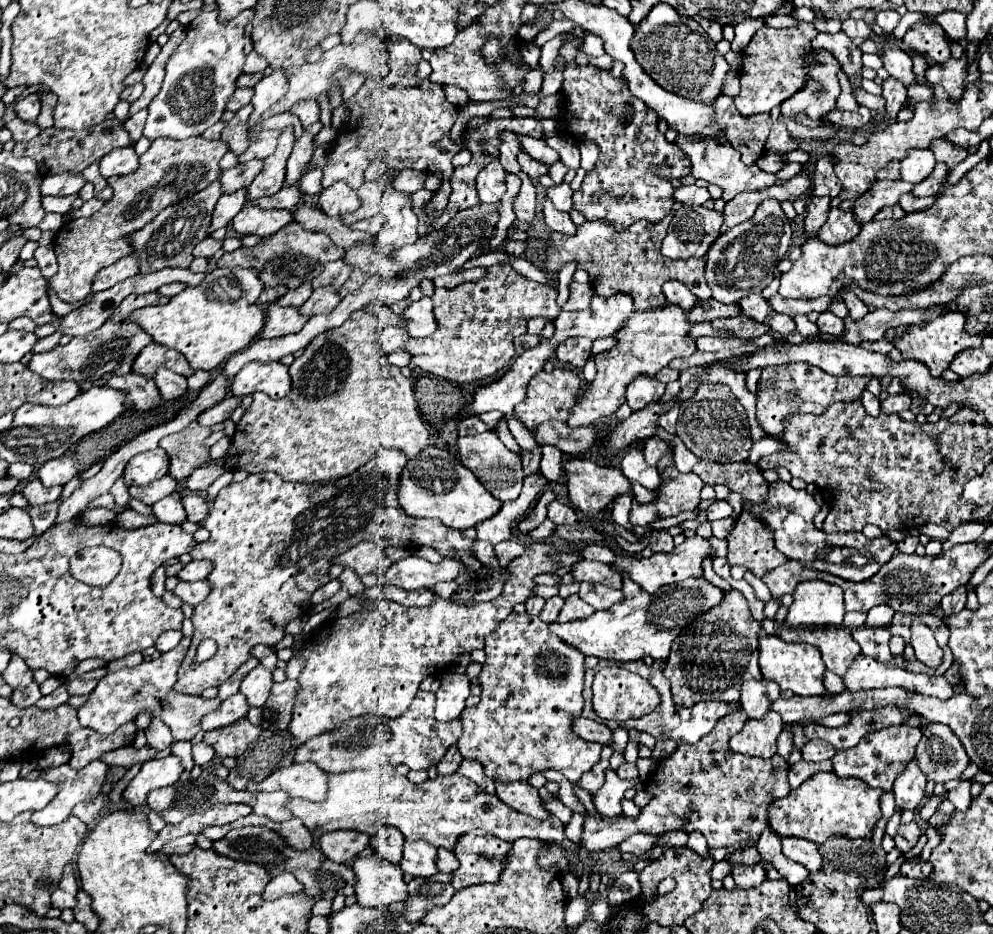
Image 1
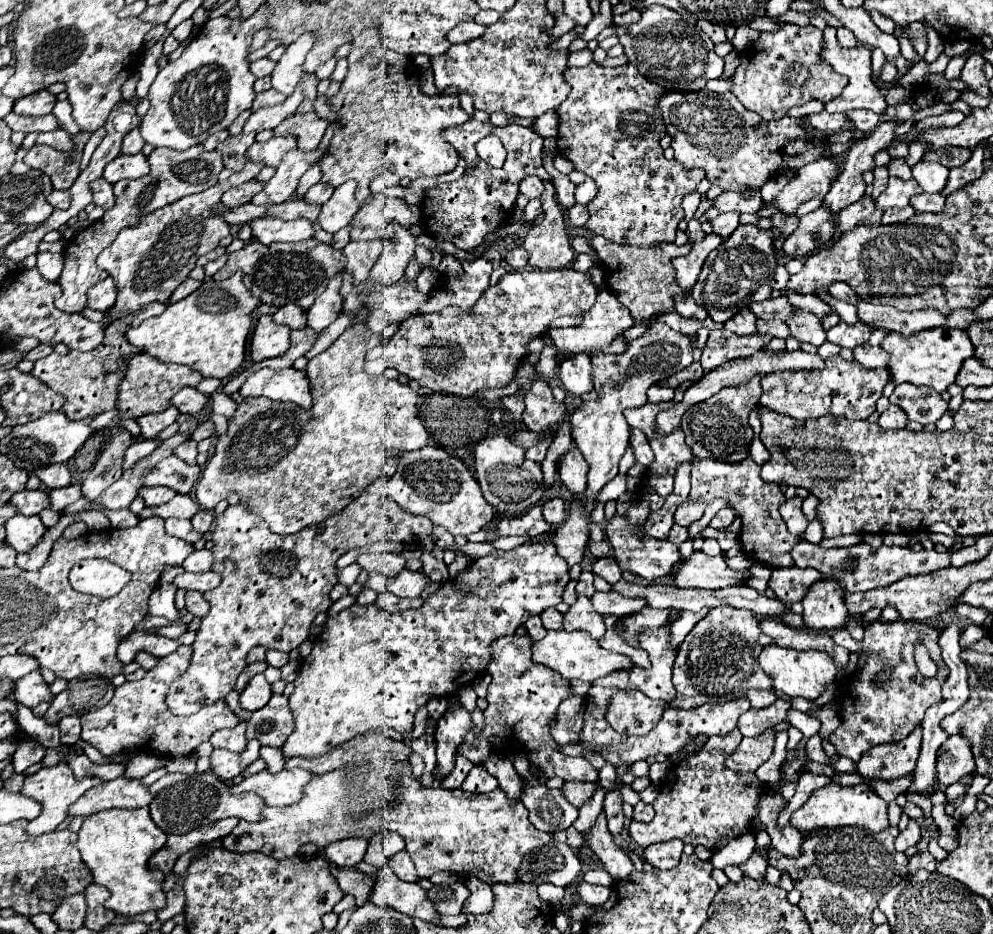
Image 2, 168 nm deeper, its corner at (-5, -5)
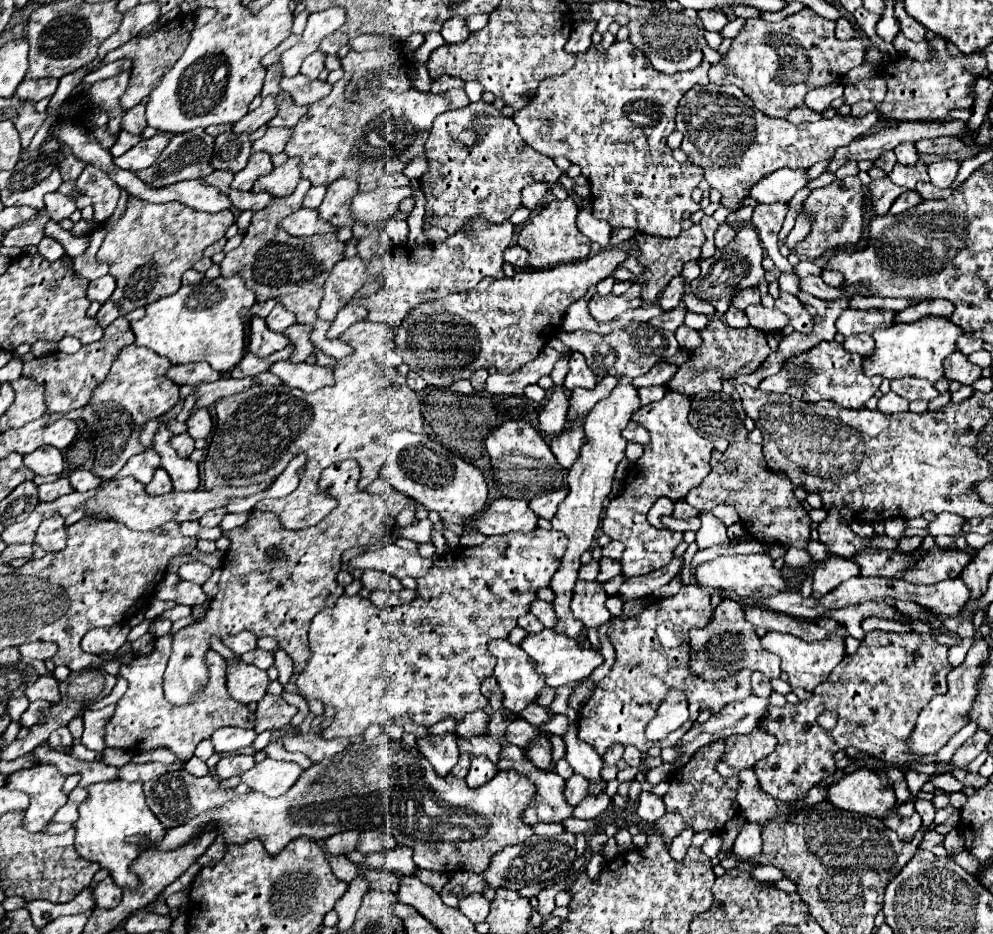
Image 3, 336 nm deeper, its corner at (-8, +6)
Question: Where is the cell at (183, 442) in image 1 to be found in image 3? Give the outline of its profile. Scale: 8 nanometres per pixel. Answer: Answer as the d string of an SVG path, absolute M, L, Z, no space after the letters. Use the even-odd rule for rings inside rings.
M186 432L178 434L178 436L172 436L170 438L170 446L176 450L176 454L180 458L188 458L194 452L194 440Z

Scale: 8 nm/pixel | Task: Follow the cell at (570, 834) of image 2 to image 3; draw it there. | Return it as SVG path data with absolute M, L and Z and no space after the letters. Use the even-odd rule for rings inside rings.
M534 824L532 830L534 830L534 834L540 834L540 836L558 836L564 832L564 828L560 824Z

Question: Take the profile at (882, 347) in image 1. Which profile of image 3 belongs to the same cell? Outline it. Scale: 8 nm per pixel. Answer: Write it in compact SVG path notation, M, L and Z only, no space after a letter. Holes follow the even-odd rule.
M860 334L860 336L848 336L844 340L844 348L848 352L856 352L860 356L868 356L872 352L872 348L874 348L874 340L872 340L872 336L864 336L864 334Z

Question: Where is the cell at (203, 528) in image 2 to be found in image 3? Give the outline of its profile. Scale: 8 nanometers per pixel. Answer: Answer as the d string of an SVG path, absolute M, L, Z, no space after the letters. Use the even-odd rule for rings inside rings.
M218 508L218 510L210 510L210 512L206 512L198 522L200 522L200 526L206 526L206 528L214 528L214 526L220 526L220 522L222 522L222 518L224 518L224 514L228 514L226 512L226 508Z

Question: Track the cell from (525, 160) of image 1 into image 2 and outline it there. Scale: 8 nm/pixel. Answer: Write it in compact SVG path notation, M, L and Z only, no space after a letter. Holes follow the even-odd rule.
M531 175L531 177L525 177L525 179L521 181L519 191L521 191L525 197L535 199L535 197L539 197L539 195L545 191L545 187L543 187L543 181L541 181L539 177Z

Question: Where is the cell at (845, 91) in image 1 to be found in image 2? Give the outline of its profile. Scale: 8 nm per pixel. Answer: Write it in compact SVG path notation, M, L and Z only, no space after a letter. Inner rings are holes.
M783 25L779 31L761 33L761 37L749 47L747 59L741 61L733 75L733 93L745 109L755 111L761 119L781 119L795 105L805 105L813 99L827 103L841 95L847 81L831 65L819 57L821 31L815 27Z

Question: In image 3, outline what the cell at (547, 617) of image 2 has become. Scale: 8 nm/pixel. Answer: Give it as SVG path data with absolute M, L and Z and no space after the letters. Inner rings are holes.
M534 600L534 604L530 606L530 612L532 612L538 620L542 620L542 624L544 624L546 628L552 628L552 624L556 622L556 616L554 616L554 610L552 610L550 602Z

